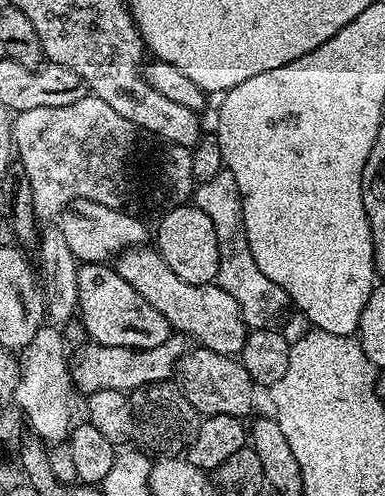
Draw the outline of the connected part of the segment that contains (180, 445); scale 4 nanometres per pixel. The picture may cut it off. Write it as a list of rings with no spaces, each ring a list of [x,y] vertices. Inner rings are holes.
[[[171,381],[145,385],[130,392],[129,398],[135,426],[131,434],[134,446],[151,457],[182,456],[193,437],[197,437],[201,416],[179,392],[178,386]]]

